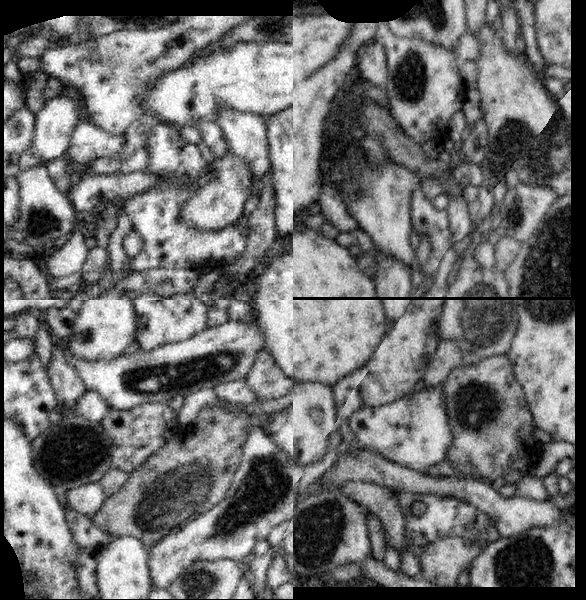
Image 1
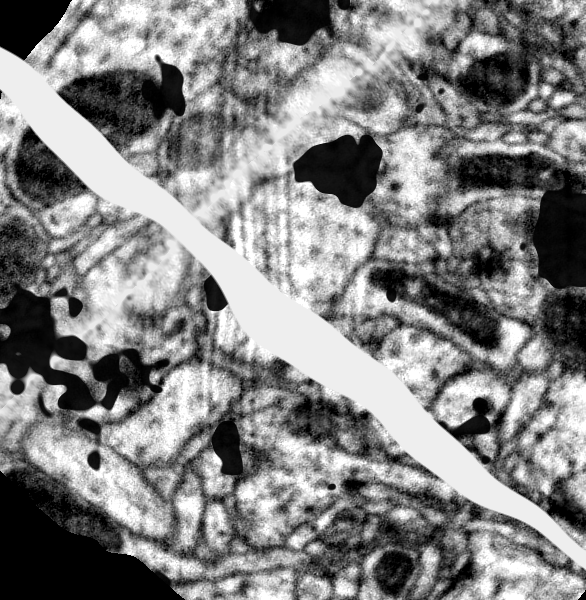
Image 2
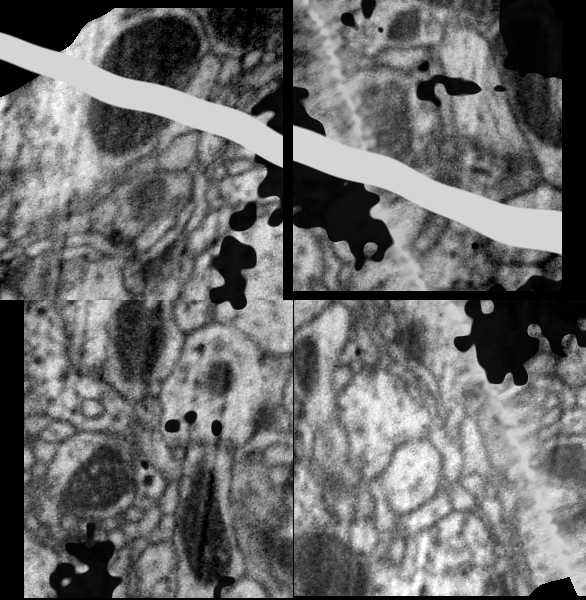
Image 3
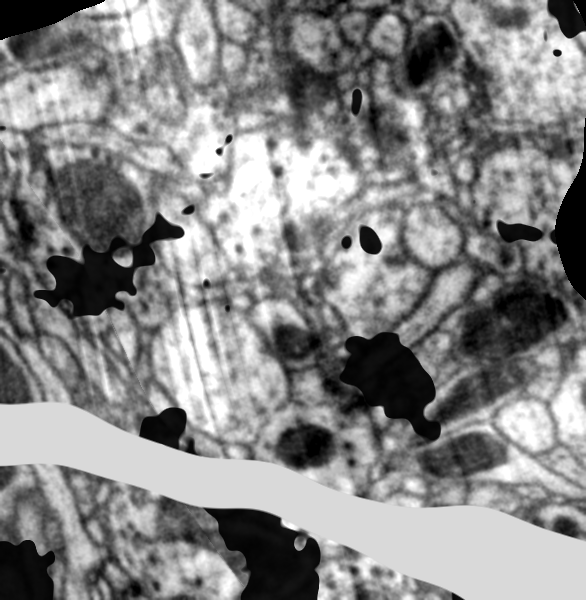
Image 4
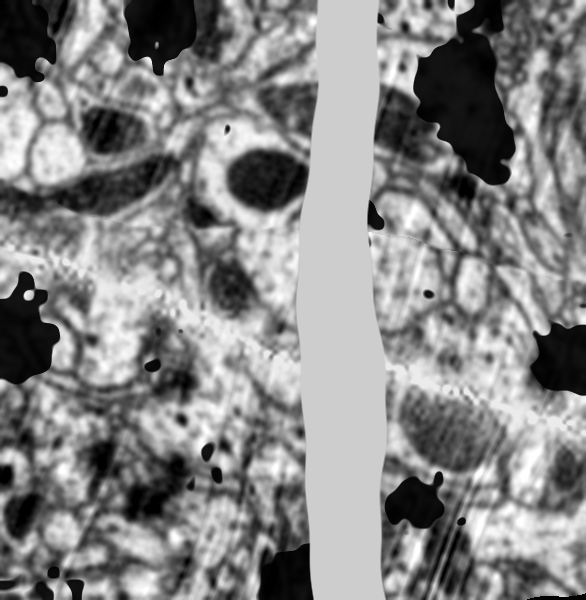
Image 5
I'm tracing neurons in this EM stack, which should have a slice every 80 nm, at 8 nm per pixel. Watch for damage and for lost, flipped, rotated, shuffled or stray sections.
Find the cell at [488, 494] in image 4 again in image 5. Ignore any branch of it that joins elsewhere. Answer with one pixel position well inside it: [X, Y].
[106, 55]

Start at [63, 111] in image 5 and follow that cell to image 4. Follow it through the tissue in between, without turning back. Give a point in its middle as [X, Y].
[558, 460]

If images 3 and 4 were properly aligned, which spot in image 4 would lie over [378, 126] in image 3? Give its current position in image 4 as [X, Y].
[99, 205]

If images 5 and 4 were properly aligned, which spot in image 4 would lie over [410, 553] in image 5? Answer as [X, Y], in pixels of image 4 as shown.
[115, 63]

